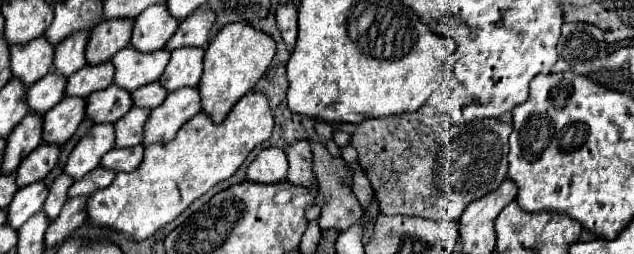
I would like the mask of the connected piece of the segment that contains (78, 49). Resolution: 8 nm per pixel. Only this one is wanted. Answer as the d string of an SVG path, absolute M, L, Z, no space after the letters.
M83 31L83 33L73 33L71 37L65 37L57 49L55 49L55 61L53 61L53 69L59 71L61 75L69 77L75 71L79 71L87 59L85 59L85 47L87 47L87 39L89 39L91 31Z

